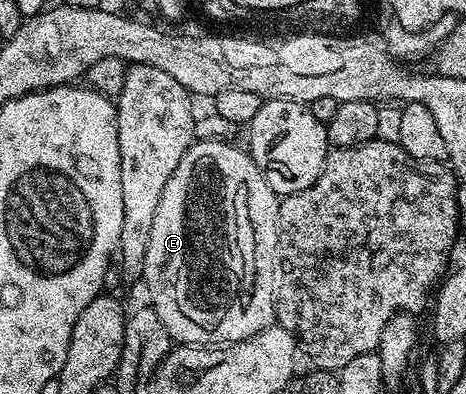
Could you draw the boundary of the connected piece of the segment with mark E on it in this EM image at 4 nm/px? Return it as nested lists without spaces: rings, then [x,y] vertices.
[[[193,141],[188,151],[178,160],[178,168],[174,168],[174,176],[166,180],[166,188],[162,188],[162,200],[158,200],[158,212],[154,212],[154,228],[150,232],[150,244],[146,248],[144,273],[142,282],[148,285],[148,298],[152,310],[158,312],[158,320],[166,324],[166,332],[170,332],[173,343],[195,344],[231,344],[241,342],[276,322],[276,279],[278,277],[278,251],[280,249],[280,233],[278,232],[278,212],[280,210],[252,210],[248,204],[248,186],[234,184],[240,182],[244,170],[253,170],[252,155],[247,149],[231,146],[228,142]]]

